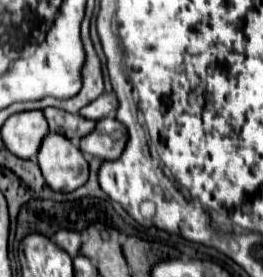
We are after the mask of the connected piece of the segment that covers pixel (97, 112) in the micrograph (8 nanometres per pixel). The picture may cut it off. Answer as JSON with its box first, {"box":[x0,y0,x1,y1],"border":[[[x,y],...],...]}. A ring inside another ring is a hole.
{"box":[81,93,119,121],"border":[[[103,93],[93,103],[83,107],[81,115],[87,117],[87,119],[93,119],[93,121],[99,121],[99,119],[109,117],[109,115],[113,117],[117,113],[117,107],[119,107],[119,101],[117,101],[115,93]]]}

